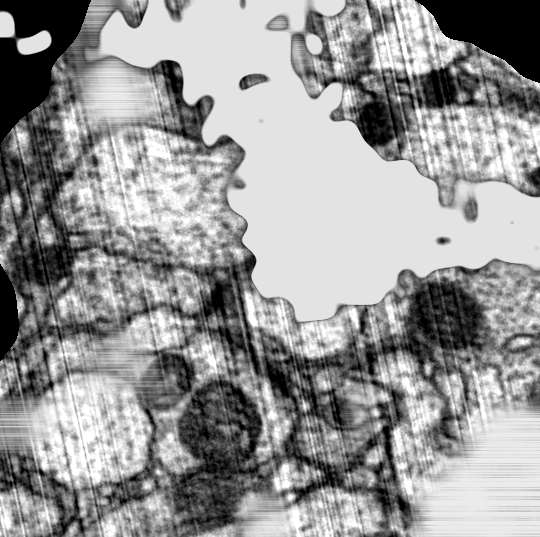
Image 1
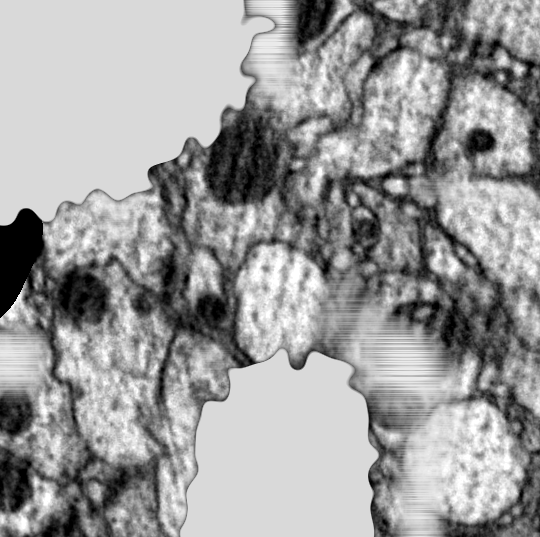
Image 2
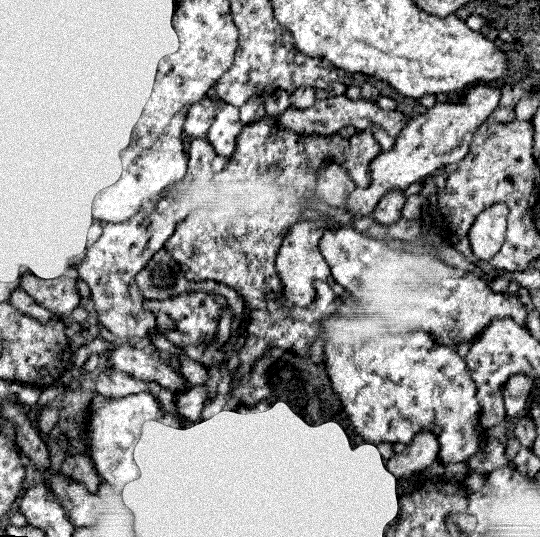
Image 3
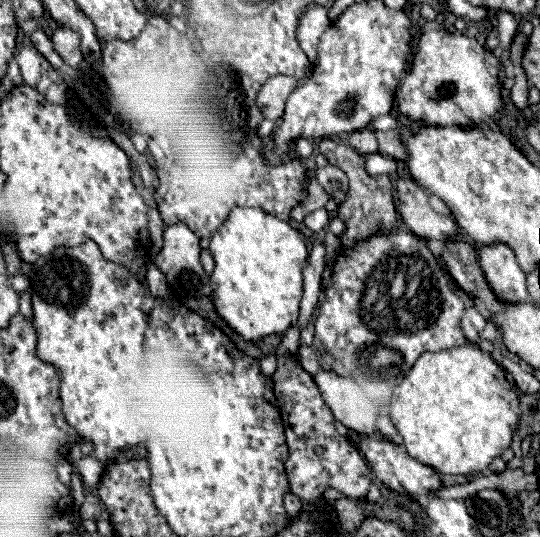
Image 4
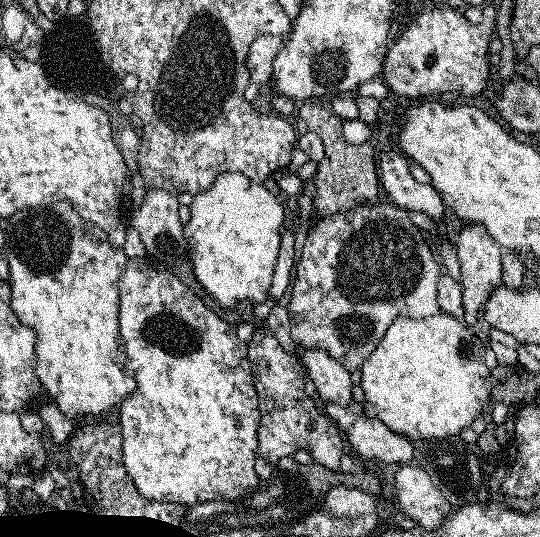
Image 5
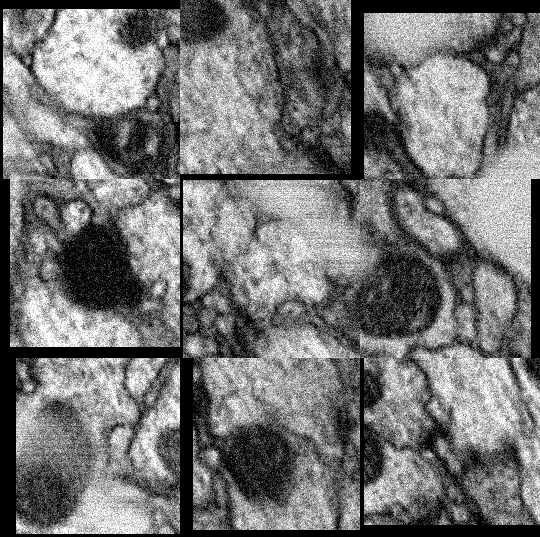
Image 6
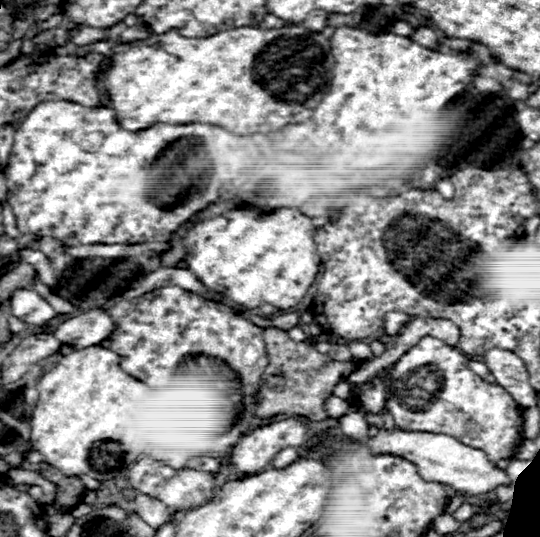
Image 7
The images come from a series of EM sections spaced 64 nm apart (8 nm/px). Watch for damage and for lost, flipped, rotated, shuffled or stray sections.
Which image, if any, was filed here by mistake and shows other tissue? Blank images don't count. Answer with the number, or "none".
3

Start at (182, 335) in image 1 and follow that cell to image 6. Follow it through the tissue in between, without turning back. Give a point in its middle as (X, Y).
(7, 71)

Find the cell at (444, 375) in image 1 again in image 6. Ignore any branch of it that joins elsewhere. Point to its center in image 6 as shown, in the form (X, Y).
(120, 438)

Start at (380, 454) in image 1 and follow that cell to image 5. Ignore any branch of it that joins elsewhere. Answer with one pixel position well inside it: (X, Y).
(346, 108)

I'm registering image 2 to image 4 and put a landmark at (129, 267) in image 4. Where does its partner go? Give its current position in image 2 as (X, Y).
(153, 293)

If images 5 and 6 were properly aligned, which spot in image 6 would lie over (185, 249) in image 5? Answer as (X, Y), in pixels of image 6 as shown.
(393, 122)

